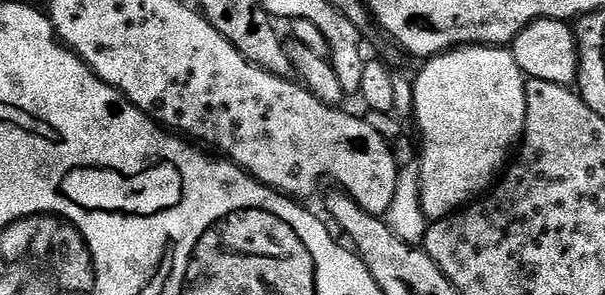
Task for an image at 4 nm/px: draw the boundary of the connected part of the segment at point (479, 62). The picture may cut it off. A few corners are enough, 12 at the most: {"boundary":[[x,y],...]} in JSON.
{"boundary":[[503,46],[415,80],[419,205],[450,216],[496,183],[527,125]]}

